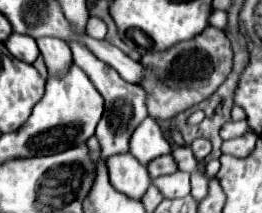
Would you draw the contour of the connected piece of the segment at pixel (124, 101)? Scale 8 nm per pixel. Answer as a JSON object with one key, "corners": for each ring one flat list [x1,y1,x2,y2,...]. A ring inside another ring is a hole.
{"corners":[[73,42,69,46,73,52,73,62,89,76,89,80,93,82,93,86,105,100,105,112,103,112,103,118,99,120,97,132,95,132,99,146,101,146,101,158,107,160,109,156,115,156,117,152,127,152,131,134,135,132,137,124,141,124,141,120,145,120,145,116,147,116,143,88,121,80,121,76,117,76,117,72,113,68,109,68,105,62,101,62,97,56,93,56,85,46,81,46,77,42]]}

